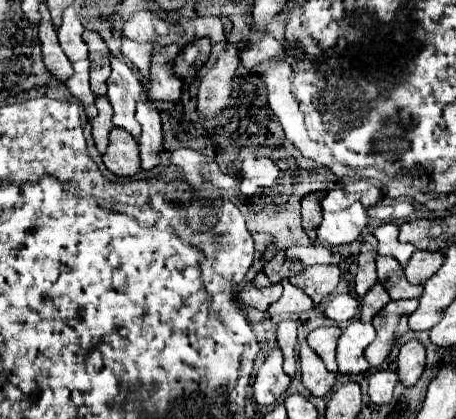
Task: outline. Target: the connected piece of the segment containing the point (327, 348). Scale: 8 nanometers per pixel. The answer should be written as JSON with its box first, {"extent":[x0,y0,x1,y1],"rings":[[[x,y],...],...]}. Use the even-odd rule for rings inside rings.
{"extent":[306,325,342,373],"rings":[[[332,325],[332,327],[318,327],[306,337],[308,345],[324,359],[326,369],[332,371],[332,373],[338,371],[338,365],[336,365],[336,343],[338,343],[340,335],[342,335],[342,331]]]}

